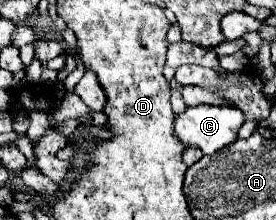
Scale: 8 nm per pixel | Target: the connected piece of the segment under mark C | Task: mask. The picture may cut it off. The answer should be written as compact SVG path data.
M212 104L186 106L174 120L174 136L182 140L184 146L196 146L204 154L214 154L236 140L242 122L244 116L238 108Z

